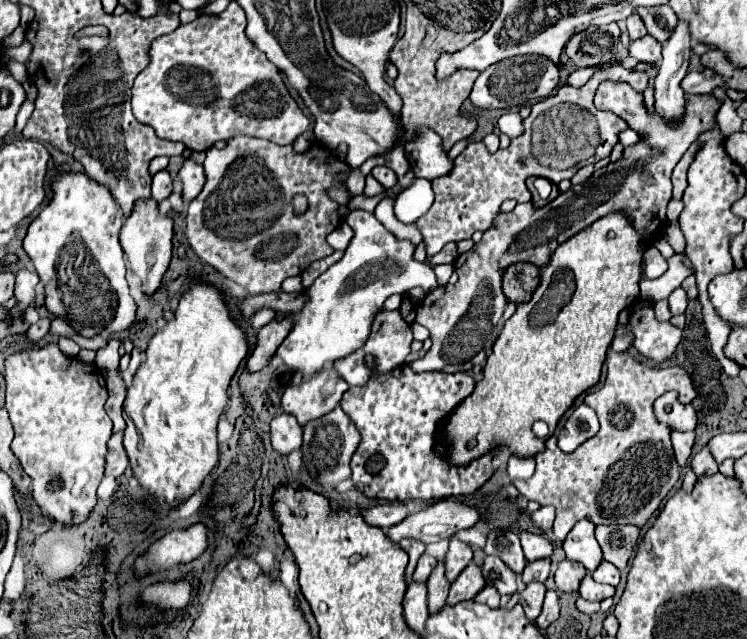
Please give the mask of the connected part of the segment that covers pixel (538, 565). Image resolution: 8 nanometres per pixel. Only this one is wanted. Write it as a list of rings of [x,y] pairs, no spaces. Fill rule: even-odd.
[[[542,558],[542,560],[534,560],[534,562],[528,562],[524,572],[522,572],[522,582],[524,584],[530,584],[534,580],[538,582],[546,582],[550,574],[550,558]]]

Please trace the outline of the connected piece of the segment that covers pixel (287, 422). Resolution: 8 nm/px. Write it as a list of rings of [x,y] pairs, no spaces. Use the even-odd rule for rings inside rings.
[[[278,414],[270,422],[270,434],[272,434],[272,446],[280,454],[290,454],[294,448],[302,446],[302,426],[292,414]]]

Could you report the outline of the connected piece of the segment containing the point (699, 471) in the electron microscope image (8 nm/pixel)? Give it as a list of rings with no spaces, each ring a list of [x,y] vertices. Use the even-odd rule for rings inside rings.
[[[702,448],[696,456],[692,456],[690,466],[692,466],[692,470],[696,472],[696,476],[716,474],[716,472],[718,472],[718,464],[716,464],[716,460],[714,460],[714,456],[710,454],[708,448]]]

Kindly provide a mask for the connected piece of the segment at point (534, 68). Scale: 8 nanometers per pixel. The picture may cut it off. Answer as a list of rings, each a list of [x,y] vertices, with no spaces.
[[[514,56],[486,68],[474,82],[470,100],[478,108],[514,108],[530,100],[542,100],[560,86],[560,70],[546,56]]]

